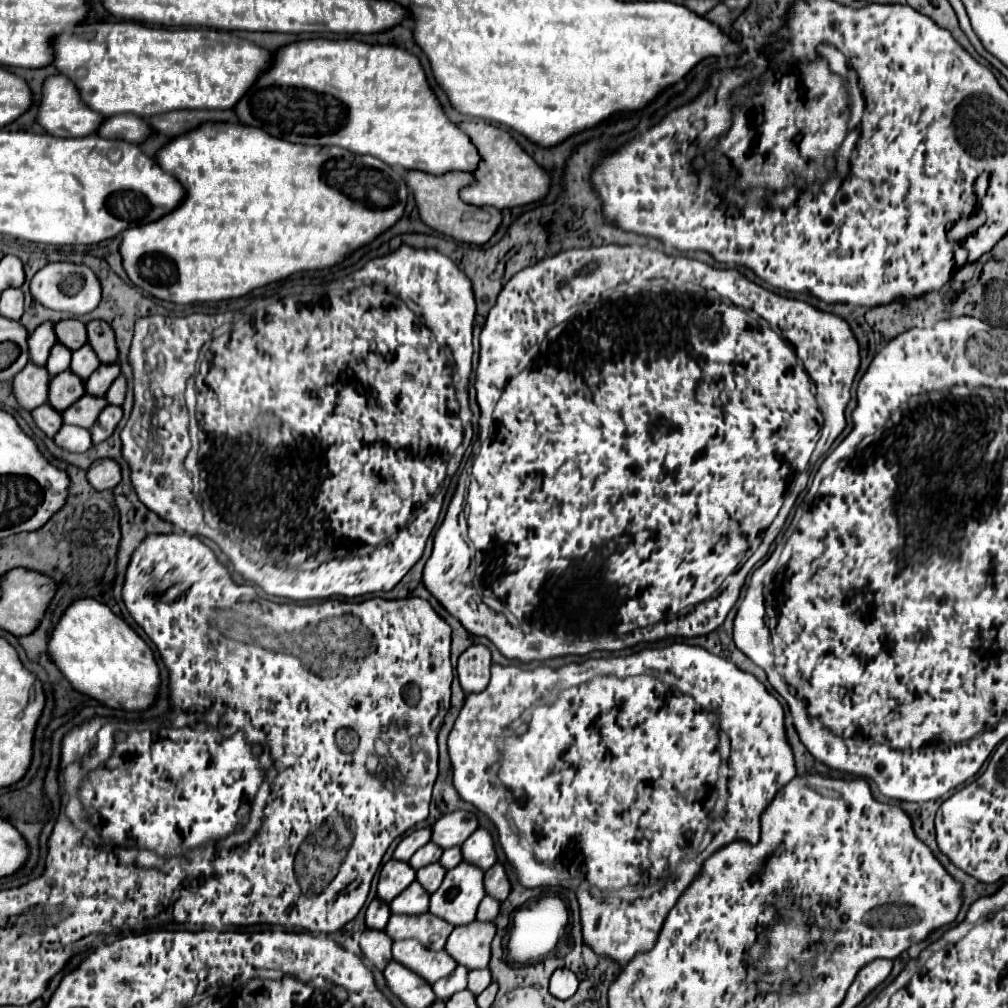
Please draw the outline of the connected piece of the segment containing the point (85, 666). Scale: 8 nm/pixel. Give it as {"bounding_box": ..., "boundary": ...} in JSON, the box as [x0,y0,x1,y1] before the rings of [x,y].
{"bounding_box":[48,598,160,710],"boundary":[[[94,598],[74,600],[48,636],[48,656],[78,692],[110,708],[144,710],[158,692],[160,676],[148,644],[106,604]]]}

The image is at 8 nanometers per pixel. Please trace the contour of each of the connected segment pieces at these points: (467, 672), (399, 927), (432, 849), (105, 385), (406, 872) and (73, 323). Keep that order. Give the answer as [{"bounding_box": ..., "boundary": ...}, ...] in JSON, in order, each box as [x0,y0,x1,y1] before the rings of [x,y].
[{"bounding_box":[458,644,492,694],"boundary":[[[472,644],[458,658],[458,678],[466,694],[482,692],[490,680],[492,656],[484,644]]]},{"bounding_box":[384,912,452,950],"boundary":[[[428,912],[424,916],[390,916],[384,932],[394,942],[414,938],[428,950],[442,950],[452,928]]]},{"bounding_box":[408,842,442,870],"boundary":[[[428,842],[426,846],[422,846],[420,850],[416,850],[416,854],[408,860],[408,864],[412,864],[414,870],[420,870],[432,862],[436,862],[442,856],[442,848],[436,848],[436,844]]]},{"bounding_box":[84,364,118,396],"boundary":[[[100,364],[100,368],[84,382],[84,388],[86,388],[86,394],[90,396],[104,396],[104,392],[110,388],[112,380],[118,376],[118,366],[116,364]]]},{"bounding_box":[378,860,416,902],"boundary":[[[388,860],[378,878],[378,898],[382,902],[394,900],[400,892],[404,892],[416,878],[416,872],[406,864],[398,860]]]},{"bounding_box":[54,320,86,350],"boundary":[[[62,320],[62,322],[56,322],[54,324],[54,334],[56,334],[56,340],[60,344],[64,344],[68,350],[76,350],[80,346],[86,344],[86,332],[84,332],[84,324],[80,320]]]}]

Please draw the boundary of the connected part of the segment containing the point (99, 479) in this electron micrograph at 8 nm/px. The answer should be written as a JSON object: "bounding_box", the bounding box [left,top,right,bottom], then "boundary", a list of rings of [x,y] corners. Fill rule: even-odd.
{"bounding_box":[86,460,120,490],"boundary":[[[96,460],[90,464],[90,468],[86,470],[88,482],[94,490],[112,490],[120,480],[120,466],[114,460]]]}

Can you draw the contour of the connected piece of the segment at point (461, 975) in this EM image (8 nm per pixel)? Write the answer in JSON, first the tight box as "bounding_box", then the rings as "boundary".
{"bounding_box":[432,966,468,1002],"boundary":[[[456,966],[456,970],[454,970],[448,978],[438,980],[438,982],[432,986],[432,990],[434,990],[436,998],[438,998],[438,1000],[442,1000],[442,1002],[446,1002],[450,996],[454,996],[456,992],[464,990],[464,988],[466,988],[466,974],[468,974],[468,970],[466,970],[466,968]]]}

